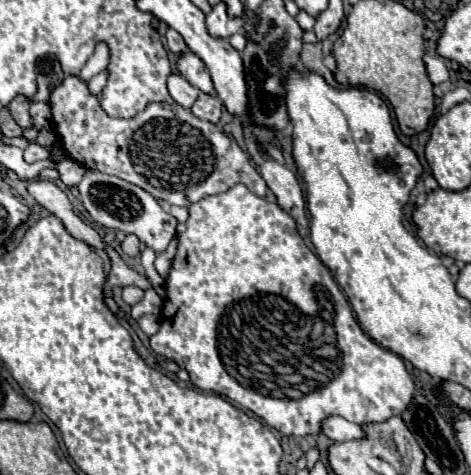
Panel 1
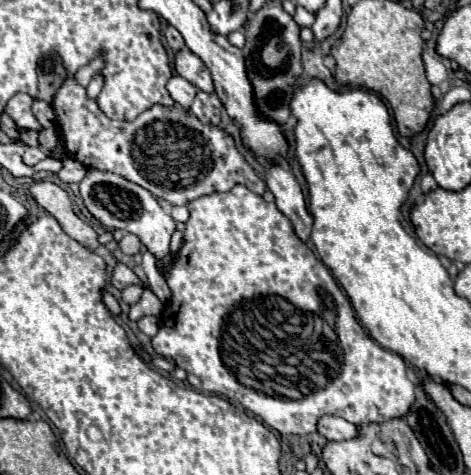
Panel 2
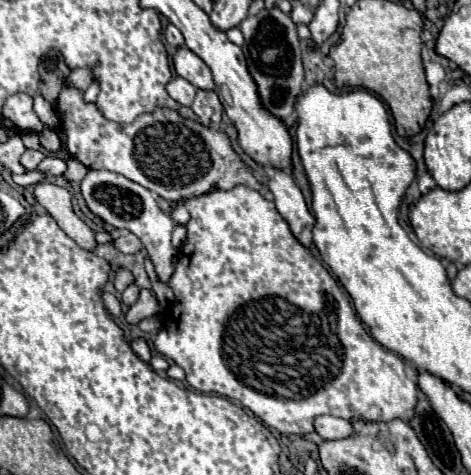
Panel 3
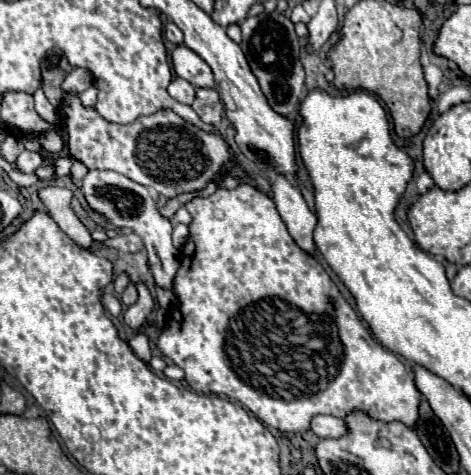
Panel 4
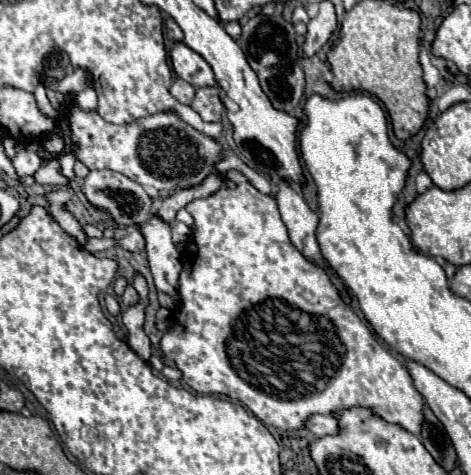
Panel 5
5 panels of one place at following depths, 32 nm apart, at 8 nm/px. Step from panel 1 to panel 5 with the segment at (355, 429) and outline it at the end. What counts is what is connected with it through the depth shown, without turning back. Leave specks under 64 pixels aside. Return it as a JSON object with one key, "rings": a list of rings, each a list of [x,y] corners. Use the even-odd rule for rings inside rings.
{"rings":[[[316,414],[310,416],[304,426],[314,434],[314,436],[326,436],[326,434],[336,434],[338,432],[338,422],[332,416],[324,416],[324,414]]]}

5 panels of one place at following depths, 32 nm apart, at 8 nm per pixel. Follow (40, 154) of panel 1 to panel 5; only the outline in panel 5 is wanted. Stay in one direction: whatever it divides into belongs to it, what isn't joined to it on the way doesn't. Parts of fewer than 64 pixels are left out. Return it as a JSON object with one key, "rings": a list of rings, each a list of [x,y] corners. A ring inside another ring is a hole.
{"rings":[[[20,150],[14,158],[12,158],[12,166],[16,170],[16,174],[20,178],[24,176],[34,176],[34,172],[40,168],[42,160],[36,152],[30,152],[30,150]]]}

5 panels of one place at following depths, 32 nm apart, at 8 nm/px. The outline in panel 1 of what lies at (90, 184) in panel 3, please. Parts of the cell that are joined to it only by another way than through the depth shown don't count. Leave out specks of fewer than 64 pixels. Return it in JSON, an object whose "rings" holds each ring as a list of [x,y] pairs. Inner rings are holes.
{"rings":[[[86,170],[82,182],[78,184],[80,196],[82,196],[82,204],[88,210],[88,214],[92,216],[92,220],[96,220],[98,224],[102,224],[104,228],[112,228],[112,230],[122,230],[126,234],[136,234],[140,238],[140,242],[148,248],[152,248],[156,254],[164,252],[172,240],[172,236],[176,234],[176,218],[170,216],[168,212],[164,212],[158,204],[158,200],[148,194],[144,188],[130,184],[114,174],[104,174],[100,170]]]}

